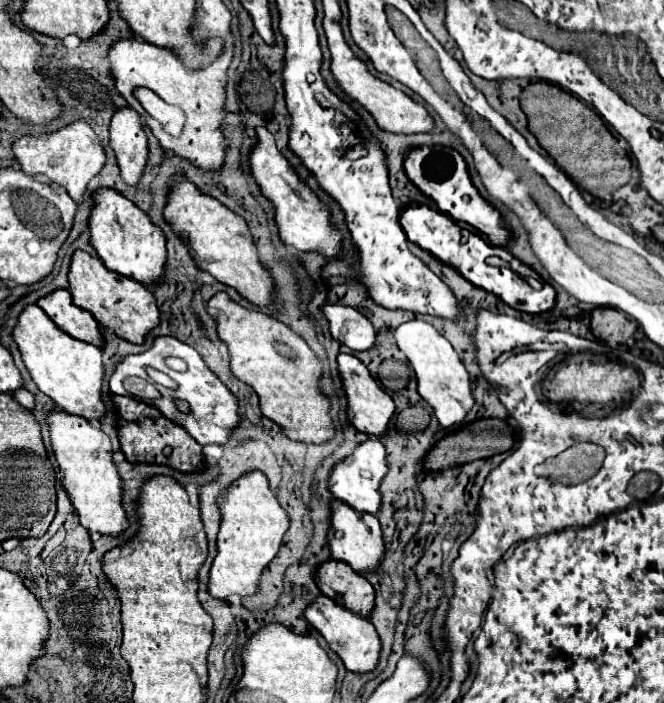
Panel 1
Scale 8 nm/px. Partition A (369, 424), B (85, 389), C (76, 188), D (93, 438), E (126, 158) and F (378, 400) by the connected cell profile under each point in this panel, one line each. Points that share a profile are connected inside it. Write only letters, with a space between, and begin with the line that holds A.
A F
B
C
D
E

